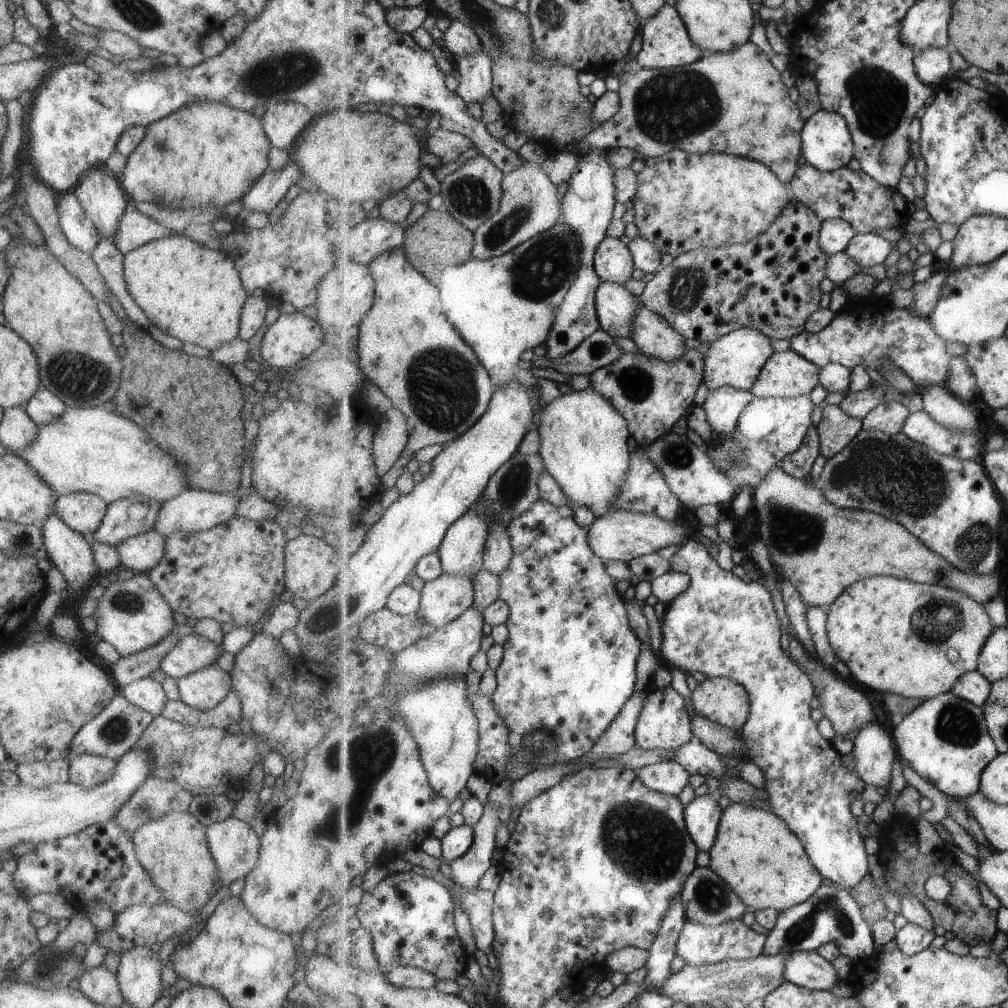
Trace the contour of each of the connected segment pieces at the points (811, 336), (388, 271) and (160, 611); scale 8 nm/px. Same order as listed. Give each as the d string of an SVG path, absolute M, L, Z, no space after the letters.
M883 288L862 300L849 302L822 331L810 333L805 330L794 336L790 340L791 348L821 369L837 363L847 368L861 364L864 368L877 370L890 361L907 373L920 389L945 383L951 356L931 317L894 307L887 302L887 297L887 290Z
M405 244L390 253L380 254L369 265L376 280L374 307L362 320L347 346L368 382L377 385L392 400L393 406L408 416L410 441L405 456L411 458L425 446L447 444L465 434L490 407L496 386L475 349L467 344L441 309L440 288L415 268L406 255Z
M145 573L135 574L128 580L118 580L109 577L104 581L105 592L98 598L98 606L92 615L96 621L96 635L115 648L120 657L124 657L140 650L152 647L157 644L164 636L173 630L173 611L169 608L166 600L157 590L157 587L149 580Z

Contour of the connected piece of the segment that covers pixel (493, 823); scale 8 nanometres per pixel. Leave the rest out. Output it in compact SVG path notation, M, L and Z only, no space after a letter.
M487 800L484 815L474 826L475 842L462 857L446 862L452 870L452 879L461 886L479 889L479 880L492 870L495 854L496 836L498 835L499 808Z

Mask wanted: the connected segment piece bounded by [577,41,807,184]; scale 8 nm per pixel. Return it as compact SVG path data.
M749 41L733 52L708 52L701 60L679 68L650 69L649 67L641 67L634 64L618 80L620 86L617 93L619 94L619 98L621 98L621 108L613 118L599 125L595 131L591 131L591 134L583 140L582 147L577 155L583 156L583 154L587 154L595 149L603 149L609 152L611 149L629 147L643 154L648 159L649 157L659 158L673 149L683 149L691 154L729 153L730 155L747 157L767 165L774 173L780 176L782 181L790 184L798 172L799 158L801 158L803 148L802 130L805 128L807 120L802 117L802 108L796 102L789 99L789 88L783 84L781 71L773 66L771 58L757 44Z

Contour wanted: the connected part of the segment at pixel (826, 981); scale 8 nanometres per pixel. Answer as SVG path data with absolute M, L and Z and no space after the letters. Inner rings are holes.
M816 950L792 952L786 964L785 978L814 991L831 990L840 981L833 963Z

